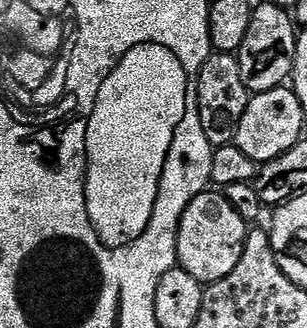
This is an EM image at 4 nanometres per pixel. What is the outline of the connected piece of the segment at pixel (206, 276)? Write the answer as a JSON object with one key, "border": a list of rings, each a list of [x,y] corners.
{"border":[[[207,191],[194,198],[178,228],[178,265],[185,273],[192,275],[192,279],[201,281],[203,286],[212,285],[236,271],[248,232],[245,219],[214,192],[218,191]]]}

